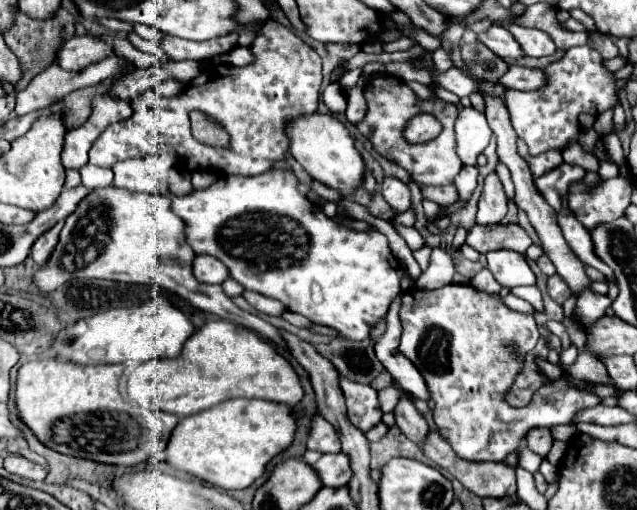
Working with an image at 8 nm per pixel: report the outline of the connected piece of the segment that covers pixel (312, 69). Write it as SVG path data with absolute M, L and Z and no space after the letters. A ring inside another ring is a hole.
M269 18L251 44L253 62L247 66L209 64L193 78L179 96L163 98L155 88L131 100L131 118L107 126L89 150L91 164L107 166L129 158L155 154L155 146L167 146L179 156L183 166L193 170L219 170L225 176L253 176L283 160L289 150L287 124L299 116L313 114L319 104L321 58L295 36L287 26ZM203 110L219 120L229 132L229 148L215 148L189 136L189 112Z

